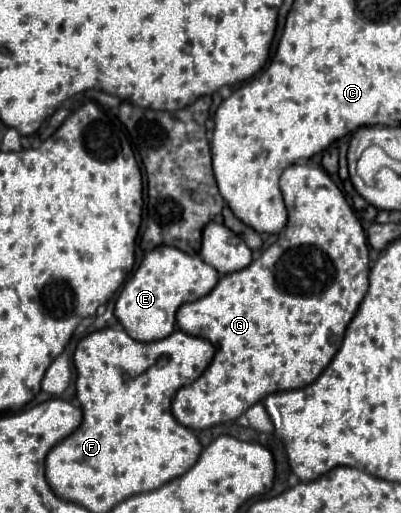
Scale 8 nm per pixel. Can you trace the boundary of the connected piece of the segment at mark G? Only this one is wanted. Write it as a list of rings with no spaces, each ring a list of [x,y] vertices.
[[[291,165],[283,171],[281,175],[281,193],[283,193],[283,199],[285,199],[285,207],[287,207],[287,213],[289,213],[289,221],[287,221],[287,227],[283,231],[283,235],[277,239],[277,243],[273,243],[259,259],[255,259],[251,265],[247,265],[245,269],[241,271],[235,271],[235,273],[229,273],[229,275],[223,275],[219,279],[219,283],[215,285],[215,289],[193,301],[193,303],[183,303],[183,307],[179,307],[177,311],[177,327],[187,333],[187,335],[195,335],[195,337],[201,337],[201,339],[207,339],[213,347],[215,347],[215,357],[213,361],[209,363],[207,371],[195,379],[193,383],[181,387],[171,403],[171,413],[175,415],[175,419],[189,427],[189,429],[207,429],[207,427],[213,427],[213,425],[219,425],[219,423],[225,423],[229,419],[237,419],[239,415],[243,415],[243,411],[247,411],[247,407],[255,405],[257,401],[261,401],[263,397],[267,397],[269,393],[275,393],[275,391],[285,391],[285,389],[301,389],[301,387],[307,387],[309,383],[313,383],[321,373],[323,369],[331,363],[331,359],[335,357],[335,353],[339,351],[341,343],[343,343],[343,335],[345,335],[345,329],[349,325],[349,321],[353,319],[359,303],[363,301],[365,293],[367,293],[369,287],[369,271],[370,271],[370,257],[367,239],[365,239],[365,230],[363,229],[357,214],[353,208],[349,205],[343,193],[339,191],[339,187],[333,183],[333,179],[327,175],[325,169],[321,167],[311,167],[311,165]]]

